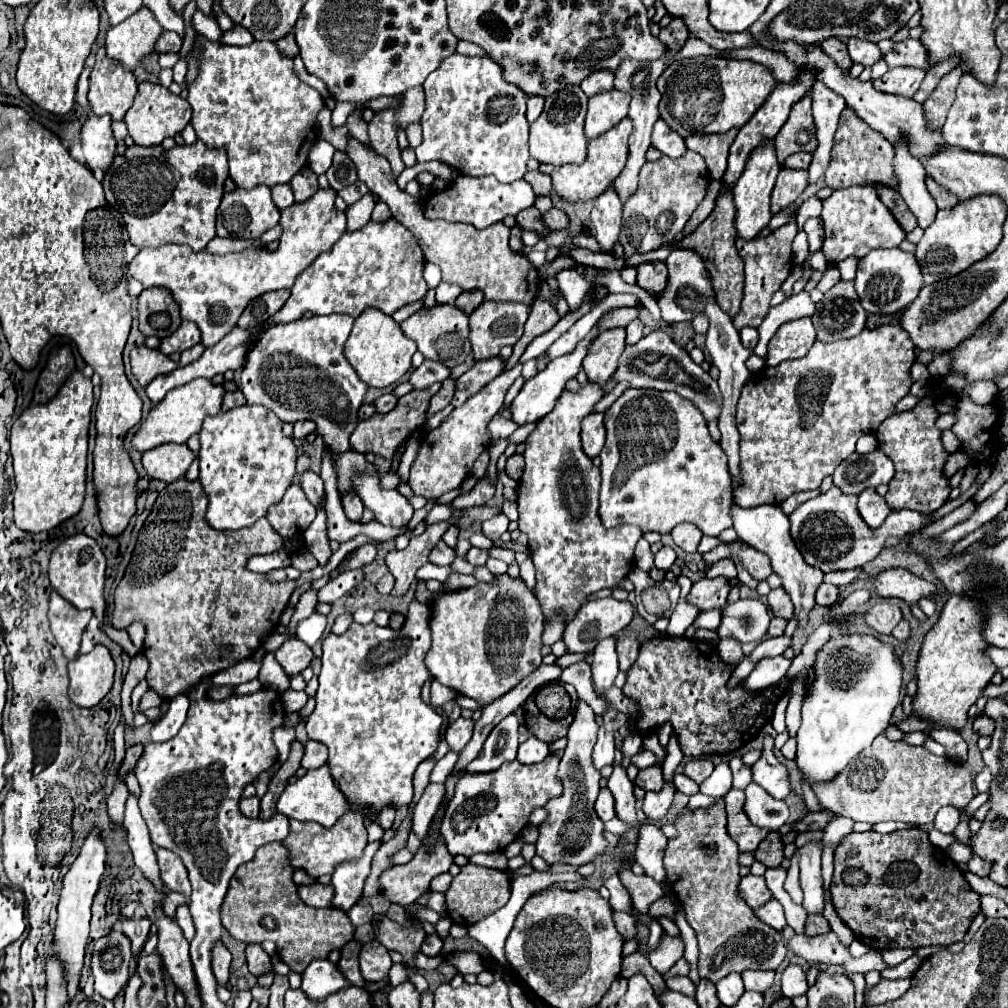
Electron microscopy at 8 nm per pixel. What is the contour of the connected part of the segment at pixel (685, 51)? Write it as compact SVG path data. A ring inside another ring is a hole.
M688 38L686 44L684 44L684 48L682 48L674 58L670 58L668 64L672 64L674 60L680 60L680 58L694 58L694 56L702 56L702 54L704 54L704 56L720 56L720 54L724 54L724 52L718 52L716 48L708 46L708 44L702 42L702 40Z

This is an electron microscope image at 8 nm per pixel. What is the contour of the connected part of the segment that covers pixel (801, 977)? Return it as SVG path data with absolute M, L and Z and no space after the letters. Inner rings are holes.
M790 964L784 974L782 974L782 994L786 998L796 998L808 992L808 982L806 982L806 972L800 966Z

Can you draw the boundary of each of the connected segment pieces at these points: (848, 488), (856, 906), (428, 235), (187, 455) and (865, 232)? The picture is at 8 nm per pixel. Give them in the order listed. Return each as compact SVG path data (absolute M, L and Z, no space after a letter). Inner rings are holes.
M882 450L870 454L854 452L832 474L834 486L844 494L862 494L866 488L888 484L894 476L894 464Z
M924 830L890 834L852 832L834 850L832 904L842 922L872 950L950 946L960 942L980 910L980 896L970 888L950 856L932 846Z
M348 138L348 156L356 164L358 176L368 186L368 190L376 194L382 202L386 202L388 208L392 210L392 216L416 236L426 256L426 262L432 262L432 264L440 262L438 266L442 270L442 280L460 284L464 290L482 290L486 300L494 300L494 302L522 302L522 304L534 302L540 276L538 276L538 270L528 262L528 258L522 252L510 250L508 246L510 228L498 222L490 228L476 230L472 224L428 220L424 218L422 202L396 188L396 178L386 158L378 156L374 150L366 148L354 138Z
M164 444L164 446L144 452L142 464L150 478L170 484L186 474L194 458L196 456L186 444Z
M848 186L834 190L830 198L824 200L822 210L824 222L824 258L828 264L838 264L848 256L864 258L874 248L898 248L906 238L906 232L896 224L892 212L880 202L872 186Z

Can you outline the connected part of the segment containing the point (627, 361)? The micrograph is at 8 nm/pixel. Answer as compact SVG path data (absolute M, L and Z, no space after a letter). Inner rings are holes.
M654 330L652 334L644 336L638 344L626 346L624 354L618 360L618 370L614 374L616 382L630 382L634 388L654 388L654 390L672 390L680 396L694 400L694 404L702 410L706 422L718 418L722 396L718 390L716 380L710 378L698 364L692 362L686 350L682 350L664 330Z

